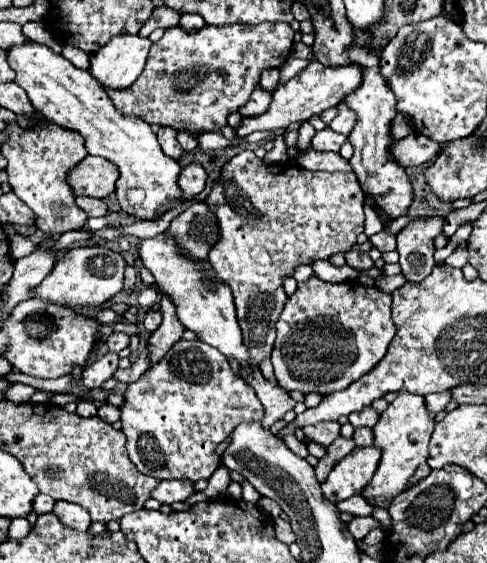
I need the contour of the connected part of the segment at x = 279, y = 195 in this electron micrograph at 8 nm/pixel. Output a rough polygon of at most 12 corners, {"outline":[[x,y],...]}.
{"outline":[[224,165],[208,261],[248,361],[272,355],[300,263],[364,231],[356,175]]}

